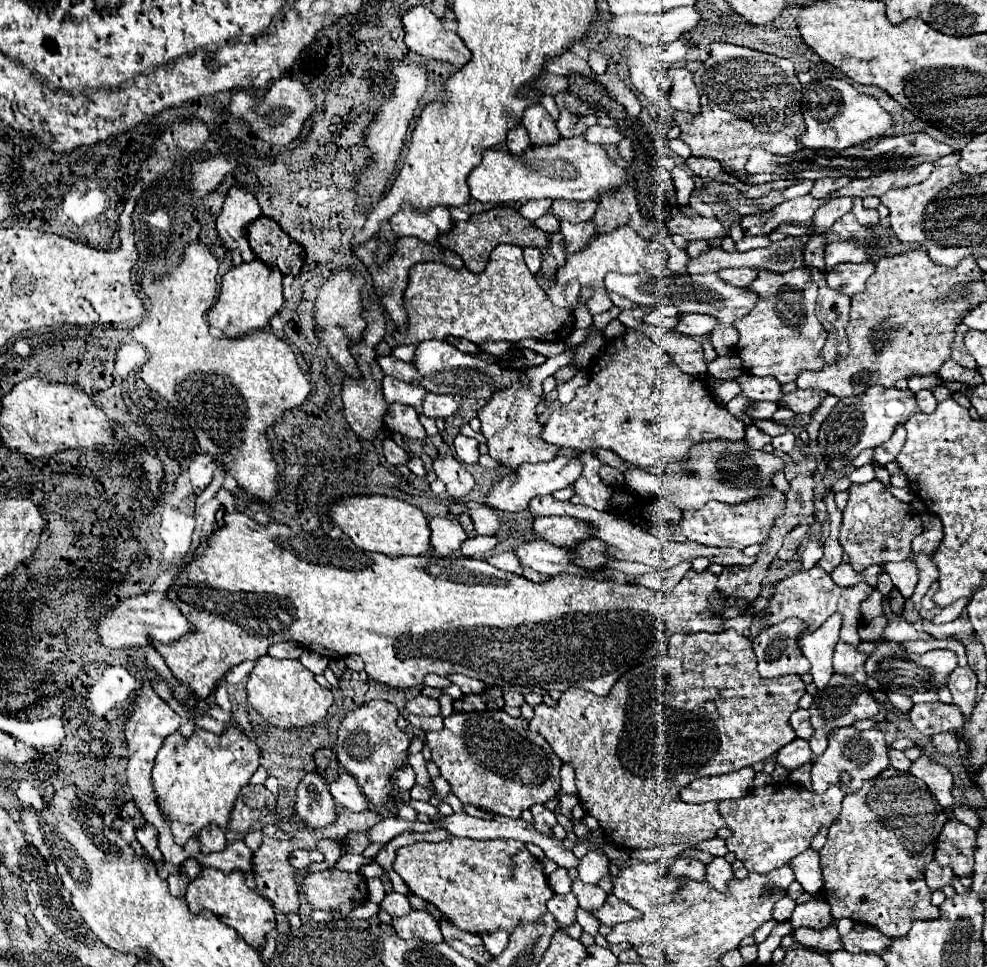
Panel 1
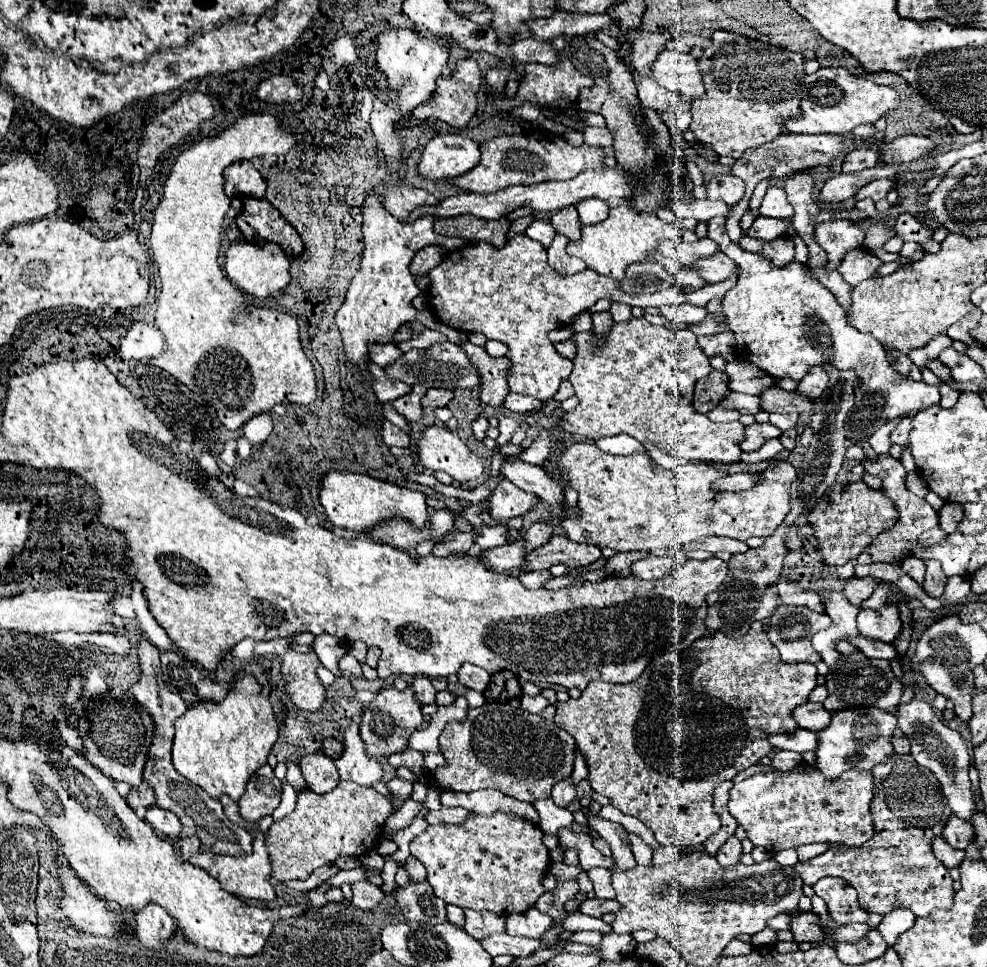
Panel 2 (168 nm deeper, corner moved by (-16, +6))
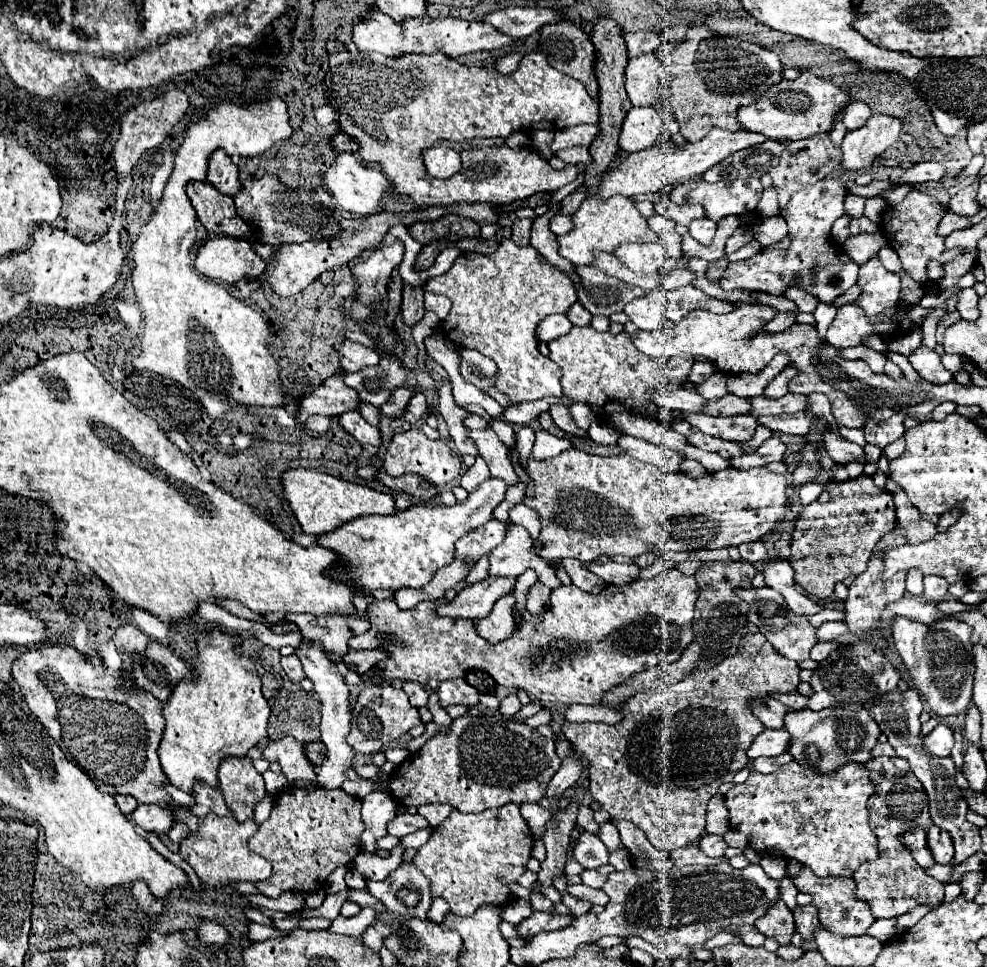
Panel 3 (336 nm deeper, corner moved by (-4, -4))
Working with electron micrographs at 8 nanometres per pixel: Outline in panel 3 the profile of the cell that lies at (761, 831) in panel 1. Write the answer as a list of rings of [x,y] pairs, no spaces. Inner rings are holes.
[[[806,751],[804,757],[806,767],[798,761],[790,761],[768,775],[752,771],[742,785],[734,785],[724,795],[724,803],[730,813],[730,827],[746,833],[750,847],[758,853],[774,853],[784,859],[796,859],[810,867],[818,877],[852,877],[862,863],[878,857],[878,839],[868,823],[868,797],[874,795],[870,771],[862,763],[846,763],[838,771],[824,775],[814,769],[814,763],[818,761],[814,751]]]

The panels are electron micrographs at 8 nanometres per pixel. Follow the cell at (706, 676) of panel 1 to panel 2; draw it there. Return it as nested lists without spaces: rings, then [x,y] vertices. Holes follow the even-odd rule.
[[[756,621],[756,623],[750,625],[748,633],[738,637],[738,639],[724,635],[722,631],[716,631],[716,633],[708,633],[708,635],[696,639],[688,649],[684,649],[680,653],[668,653],[668,655],[662,655],[662,657],[654,659],[634,683],[626,683],[626,685],[612,685],[612,683],[602,683],[602,681],[588,683],[588,687],[582,691],[582,695],[578,699],[568,699],[564,703],[560,703],[560,701],[556,703],[554,723],[576,739],[576,747],[586,757],[586,763],[588,763],[588,771],[590,771],[588,781],[590,781],[590,785],[596,793],[606,795],[612,801],[612,805],[618,807],[624,815],[638,817],[644,825],[648,825],[654,831],[656,841],[660,845],[702,845],[706,839],[710,839],[720,829],[720,815],[714,813],[714,807],[712,807],[714,787],[722,779],[734,779],[740,771],[758,763],[762,757],[770,755],[774,751],[774,747],[768,741],[770,735],[796,731],[798,725],[796,725],[796,719],[794,719],[792,711],[798,705],[808,701],[808,695],[814,687],[816,687],[816,665],[812,665],[812,663],[780,663],[780,653],[768,641],[766,631],[762,629],[762,623]],[[666,695],[674,695],[674,697],[682,695],[684,699],[686,697],[692,697],[692,699],[688,699],[690,701],[690,703],[686,703],[688,707],[682,707],[684,701],[678,703],[678,705],[670,705]]]

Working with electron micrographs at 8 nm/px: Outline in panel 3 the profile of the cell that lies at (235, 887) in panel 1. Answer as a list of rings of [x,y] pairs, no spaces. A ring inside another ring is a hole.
[[[208,813],[200,825],[196,835],[188,835],[180,843],[180,857],[196,871],[200,881],[208,883],[210,887],[226,887],[228,881],[250,881],[256,883],[260,879],[268,879],[272,865],[258,853],[248,849],[248,839],[258,831],[258,823],[254,817],[246,819],[244,823],[236,821],[232,813],[218,817],[216,813]]]

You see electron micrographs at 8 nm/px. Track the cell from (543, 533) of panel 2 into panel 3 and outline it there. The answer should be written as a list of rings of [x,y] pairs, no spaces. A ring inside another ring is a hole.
[[[506,525],[504,541],[492,549],[488,575],[492,577],[520,577],[526,569],[533,569],[538,580],[551,590],[561,582],[552,567],[541,557],[532,553],[532,537],[520,525]]]

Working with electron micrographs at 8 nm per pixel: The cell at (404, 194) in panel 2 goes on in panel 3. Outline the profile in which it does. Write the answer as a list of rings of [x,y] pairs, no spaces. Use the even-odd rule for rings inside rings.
[[[340,153],[340,155],[334,157],[334,161],[330,163],[330,167],[324,173],[324,185],[338,199],[342,209],[346,209],[350,213],[356,213],[356,215],[374,213],[382,195],[384,195],[384,191],[390,189],[390,181],[384,177],[384,173],[362,165],[362,161],[356,159],[354,153]]]

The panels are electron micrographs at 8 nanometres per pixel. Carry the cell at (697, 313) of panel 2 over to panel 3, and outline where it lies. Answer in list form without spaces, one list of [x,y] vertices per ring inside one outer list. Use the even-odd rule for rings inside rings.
[[[662,283],[656,289],[646,291],[644,297],[638,297],[630,303],[626,303],[626,307],[622,309],[630,321],[638,327],[638,329],[660,329],[664,327],[666,319],[664,319],[664,311],[667,304],[667,290],[664,289]]]

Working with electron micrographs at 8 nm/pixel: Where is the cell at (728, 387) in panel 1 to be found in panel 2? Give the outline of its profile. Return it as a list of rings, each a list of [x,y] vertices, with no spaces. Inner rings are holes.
[[[718,407],[718,409],[712,409],[712,411],[708,413],[708,417],[710,417],[712,421],[734,421],[734,419],[738,419],[740,415],[738,415],[736,409],[724,409],[724,407]]]

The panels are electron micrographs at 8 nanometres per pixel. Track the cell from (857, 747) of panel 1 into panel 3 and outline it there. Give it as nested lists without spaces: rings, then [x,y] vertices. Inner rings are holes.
[[[828,707],[826,711],[812,711],[812,709],[788,709],[784,715],[784,729],[790,733],[790,745],[788,753],[802,763],[802,749],[808,743],[818,745],[820,749],[820,763],[818,769],[822,773],[832,773],[840,765],[848,761],[856,763],[866,763],[872,755],[870,751],[878,743],[880,737],[880,727],[878,723],[868,715],[868,711],[858,711],[858,713],[838,713],[840,707]]]

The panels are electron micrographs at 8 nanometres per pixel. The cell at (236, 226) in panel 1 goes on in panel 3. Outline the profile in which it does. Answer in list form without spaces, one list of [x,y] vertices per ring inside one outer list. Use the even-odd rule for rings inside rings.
[[[224,149],[212,151],[208,159],[208,175],[206,181],[210,181],[218,191],[234,195],[240,191],[240,181],[238,181],[238,167],[232,163],[232,159],[224,153]]]

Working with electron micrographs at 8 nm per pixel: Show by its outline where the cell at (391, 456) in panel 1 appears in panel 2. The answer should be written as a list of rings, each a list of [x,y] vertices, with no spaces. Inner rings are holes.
[[[384,421],[382,435],[384,435],[384,443],[388,447],[404,447],[404,449],[410,447],[410,437],[404,431],[400,431],[396,425],[392,425],[390,421]]]

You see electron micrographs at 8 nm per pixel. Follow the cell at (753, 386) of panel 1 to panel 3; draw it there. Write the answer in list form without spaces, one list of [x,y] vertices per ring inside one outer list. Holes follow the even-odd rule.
[[[714,373],[704,383],[696,385],[696,393],[700,393],[704,399],[720,399],[728,393],[726,379],[728,379],[726,373]]]

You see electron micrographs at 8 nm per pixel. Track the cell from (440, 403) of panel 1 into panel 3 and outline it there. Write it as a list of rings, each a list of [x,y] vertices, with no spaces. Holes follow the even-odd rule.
[[[418,391],[418,393],[408,401],[406,411],[404,411],[402,417],[404,417],[408,423],[416,423],[424,413],[426,413],[426,397]]]

